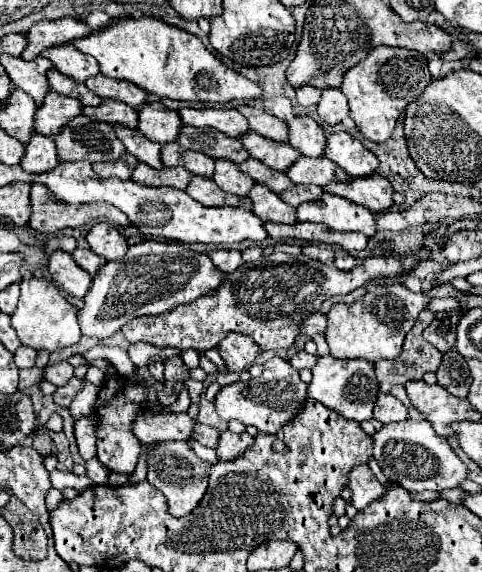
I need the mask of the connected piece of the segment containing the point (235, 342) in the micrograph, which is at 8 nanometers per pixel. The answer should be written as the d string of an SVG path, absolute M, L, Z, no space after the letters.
M230 332L218 346L218 352L226 364L228 372L242 372L244 368L252 366L262 352L262 348L244 334Z

